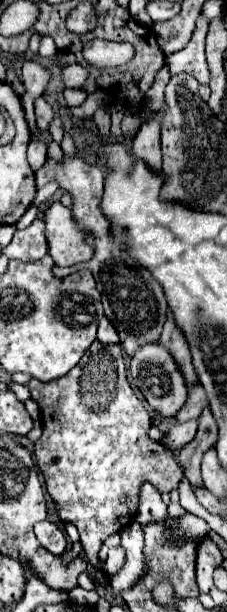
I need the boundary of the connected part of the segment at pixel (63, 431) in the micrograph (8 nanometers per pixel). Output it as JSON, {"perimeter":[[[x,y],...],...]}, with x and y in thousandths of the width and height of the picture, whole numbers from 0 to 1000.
{"perimeter":[[[423,556],[370,578],[361,592],[335,595],[291,614],[220,624],[167,624],[159,618],[141,618],[123,634],[141,641],[141,650],[176,663],[194,696],[185,716],[159,722],[150,742],[167,765],[203,784],[203,801],[256,830],[264,853],[326,856],[344,863],[388,918],[423,931],[493,941],[546,922],[546,899],[529,895],[529,918],[441,918],[441,892],[485,873],[529,869],[529,863],[590,850],[608,833],[608,801],[626,788],[661,784],[705,804],[749,804],[784,797],[784,788],[811,778],[793,758],[758,735],[740,735],[705,722],[661,719],[661,676],[573,634],[529,562],[449,562]]]}

